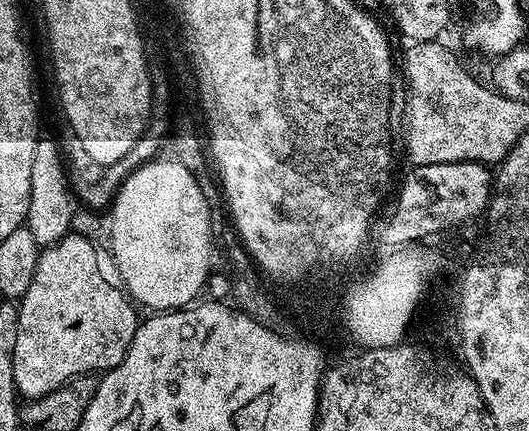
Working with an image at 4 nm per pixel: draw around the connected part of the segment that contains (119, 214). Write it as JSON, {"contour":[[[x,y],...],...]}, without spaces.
{"contour":[[[173,158],[142,163],[118,188],[111,206],[110,253],[118,266],[120,283],[134,303],[153,312],[166,312],[182,309],[196,299],[207,280],[213,254],[208,201],[193,174]]]}

